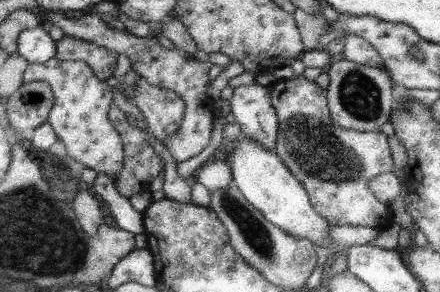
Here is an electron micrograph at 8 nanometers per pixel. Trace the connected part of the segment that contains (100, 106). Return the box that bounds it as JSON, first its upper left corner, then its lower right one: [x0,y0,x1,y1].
[22,57,123,181]

